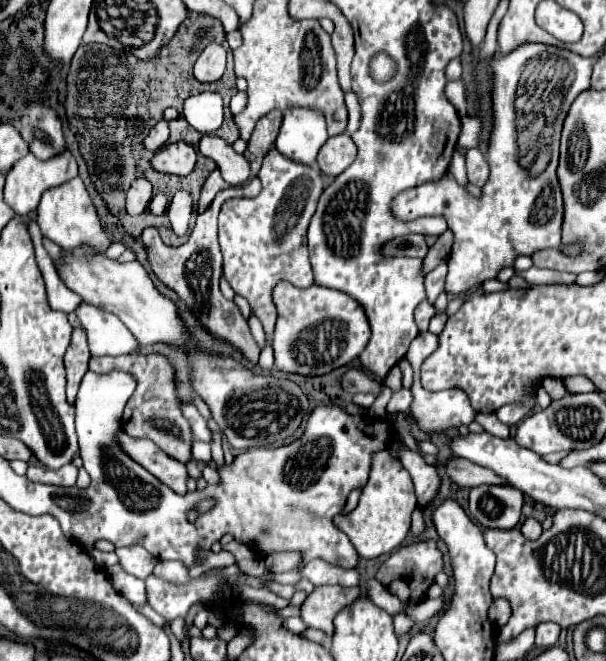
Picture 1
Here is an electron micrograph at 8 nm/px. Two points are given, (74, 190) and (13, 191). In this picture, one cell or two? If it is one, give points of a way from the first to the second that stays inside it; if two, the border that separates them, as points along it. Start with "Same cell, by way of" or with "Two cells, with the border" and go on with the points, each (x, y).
Two cells, with the border (37, 213), (42, 194), (45, 194), (46, 190), (56, 188), (56, 186), (61, 186), (79, 177)

